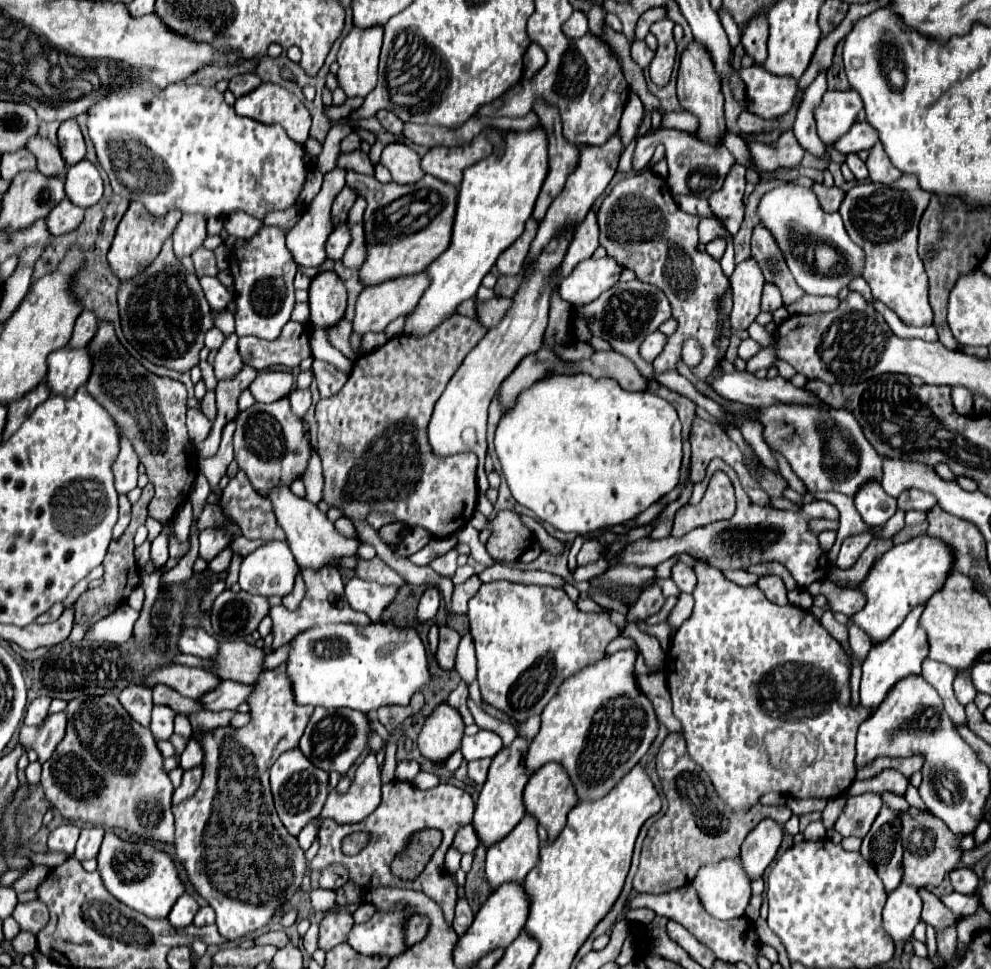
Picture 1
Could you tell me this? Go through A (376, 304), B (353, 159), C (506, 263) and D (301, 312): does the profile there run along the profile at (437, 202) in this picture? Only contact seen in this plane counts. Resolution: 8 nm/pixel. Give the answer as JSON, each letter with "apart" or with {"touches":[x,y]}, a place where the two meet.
{"A":{"touches":[393,279]},"B":{"touches":[360,172]},"C":"apart","D":"apart"}

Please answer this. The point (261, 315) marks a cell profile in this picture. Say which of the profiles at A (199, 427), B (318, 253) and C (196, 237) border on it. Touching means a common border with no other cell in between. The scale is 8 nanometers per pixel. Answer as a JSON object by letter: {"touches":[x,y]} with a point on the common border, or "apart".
{"A":"apart","B":{"touches":[289,250]},"C":"apart"}

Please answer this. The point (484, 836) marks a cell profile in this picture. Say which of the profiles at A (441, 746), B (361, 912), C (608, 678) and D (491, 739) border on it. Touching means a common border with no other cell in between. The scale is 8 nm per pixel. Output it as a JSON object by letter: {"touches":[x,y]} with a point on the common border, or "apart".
{"A":"apart","B":"apart","C":{"touches":[522,759]},"D":{"touches":[497,753]}}

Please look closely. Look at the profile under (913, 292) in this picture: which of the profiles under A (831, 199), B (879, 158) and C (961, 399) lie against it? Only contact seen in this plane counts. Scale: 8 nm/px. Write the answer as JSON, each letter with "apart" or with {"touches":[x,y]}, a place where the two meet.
{"A":{"touches":[841,202]},"B":{"touches":[885,182]},"C":"apart"}

